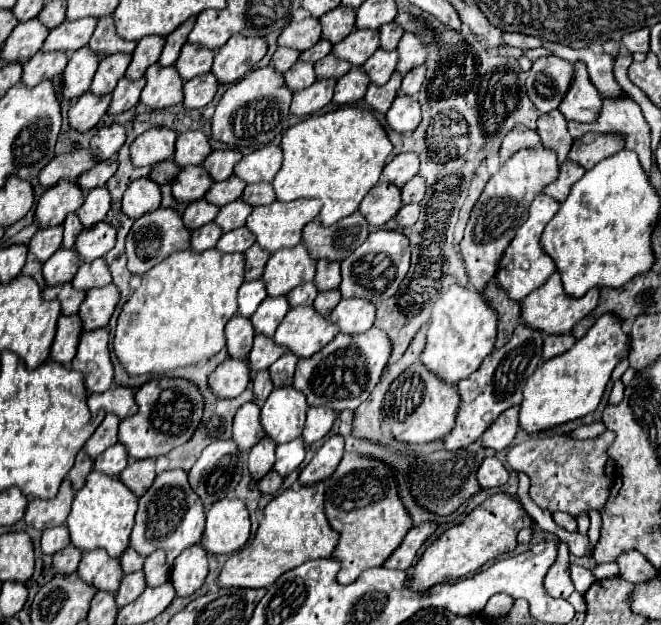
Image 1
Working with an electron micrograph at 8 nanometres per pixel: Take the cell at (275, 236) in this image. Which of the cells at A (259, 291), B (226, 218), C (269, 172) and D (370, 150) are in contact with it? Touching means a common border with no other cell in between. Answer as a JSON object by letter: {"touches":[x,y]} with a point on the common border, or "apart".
{"A":"apart","B":{"touches":[247,216]},"C":"apart","D":{"touches":[306,198]}}

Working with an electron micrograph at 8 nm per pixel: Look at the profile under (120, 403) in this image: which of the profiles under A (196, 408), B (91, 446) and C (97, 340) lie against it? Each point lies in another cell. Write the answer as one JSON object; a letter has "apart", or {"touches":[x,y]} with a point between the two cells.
{"A":{"touches":[137,407]},"B":{"touches":[115,414]},"C":{"touches":[102,391]}}

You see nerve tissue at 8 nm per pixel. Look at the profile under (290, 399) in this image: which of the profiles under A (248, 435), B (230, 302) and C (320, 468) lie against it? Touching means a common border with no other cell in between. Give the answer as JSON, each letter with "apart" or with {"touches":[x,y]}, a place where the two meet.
{"A":{"touches":[260,420]},"B":"apart","C":"apart"}

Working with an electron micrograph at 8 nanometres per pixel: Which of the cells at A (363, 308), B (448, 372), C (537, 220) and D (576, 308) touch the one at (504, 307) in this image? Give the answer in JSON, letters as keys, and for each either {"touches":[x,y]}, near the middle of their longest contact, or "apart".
{"A":"apart","B":{"touches":[495,318]},"C":{"touches":[504,293]},"D":{"touches":[518,314]}}

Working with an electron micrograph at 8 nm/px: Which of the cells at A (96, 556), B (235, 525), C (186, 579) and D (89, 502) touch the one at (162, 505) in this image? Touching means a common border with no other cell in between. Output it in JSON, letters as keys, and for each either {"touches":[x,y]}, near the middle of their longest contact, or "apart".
{"A":"apart","B":{"touches":[204,526]},"C":{"touches":[183,550]},"D":{"touches":[134,522]}}

